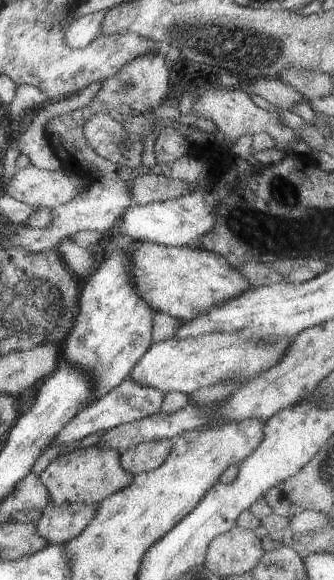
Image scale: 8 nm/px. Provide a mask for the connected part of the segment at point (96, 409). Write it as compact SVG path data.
M124 379L122 384L115 386L101 399L98 399L74 415L74 418L57 434L51 446L58 443L73 444L76 440L98 432L98 430L107 431L122 423L137 421L154 413L158 413L161 410L164 395L161 390L135 383L130 379Z

